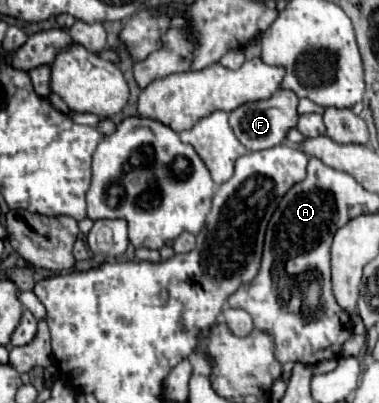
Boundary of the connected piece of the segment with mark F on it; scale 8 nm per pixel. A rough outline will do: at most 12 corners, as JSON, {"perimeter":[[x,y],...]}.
{"perimeter":[[298,97],[240,105],[230,113],[238,141],[260,151],[280,145],[298,121]]}

